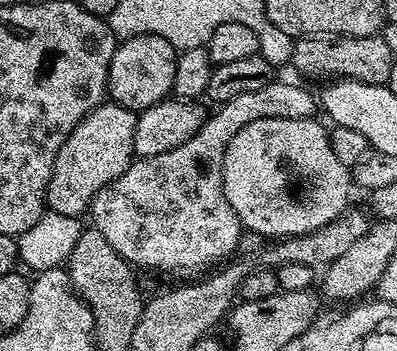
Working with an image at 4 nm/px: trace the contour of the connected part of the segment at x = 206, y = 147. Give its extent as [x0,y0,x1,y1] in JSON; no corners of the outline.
[89,81,317,271]

